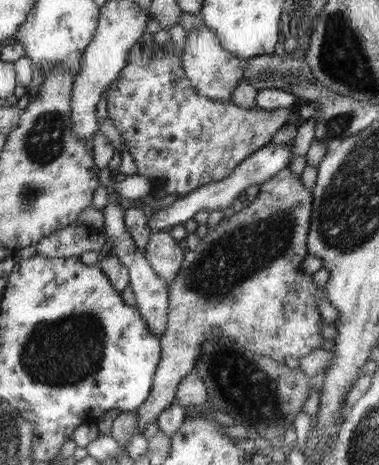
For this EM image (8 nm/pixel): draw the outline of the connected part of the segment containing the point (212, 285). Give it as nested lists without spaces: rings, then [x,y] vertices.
[[[284,168],[277,172],[272,178],[259,184],[259,193],[252,202],[246,202],[243,209],[238,213],[229,211],[227,216],[219,222],[217,226],[212,229],[203,229],[201,231],[201,238],[199,244],[194,250],[187,250],[186,257],[183,260],[182,269],[179,275],[171,281],[169,288],[169,306],[168,306],[168,327],[164,331],[164,337],[161,340],[162,344],[162,358],[159,362],[158,371],[155,373],[154,389],[151,391],[150,398],[142,406],[138,407],[138,432],[136,434],[144,434],[147,422],[158,418],[158,415],[163,414],[172,403],[178,402],[178,389],[181,382],[186,379],[189,374],[195,371],[196,363],[199,360],[200,352],[203,352],[204,340],[214,340],[214,338],[228,338],[230,342],[234,342],[236,346],[244,346],[250,352],[254,352],[256,356],[266,356],[272,358],[280,364],[284,363],[284,358],[300,358],[310,354],[312,350],[316,350],[322,346],[324,336],[320,333],[320,323],[323,322],[320,316],[318,304],[322,299],[326,299],[327,292],[318,288],[314,284],[313,274],[305,272],[302,269],[302,262],[308,256],[307,237],[310,235],[312,211],[314,210],[314,196],[312,192],[306,188],[301,181],[301,175],[296,175],[290,168]]]

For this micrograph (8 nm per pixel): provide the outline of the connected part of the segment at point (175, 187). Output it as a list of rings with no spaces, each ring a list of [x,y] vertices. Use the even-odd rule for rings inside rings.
[[[145,34],[131,50],[130,60],[122,74],[107,92],[107,112],[120,131],[131,154],[138,175],[154,178],[166,194],[186,196],[196,188],[227,179],[231,172],[251,154],[266,147],[279,130],[294,118],[293,108],[242,108],[230,101],[212,100],[200,94],[183,71],[183,58],[165,44],[155,42],[154,36]]]

